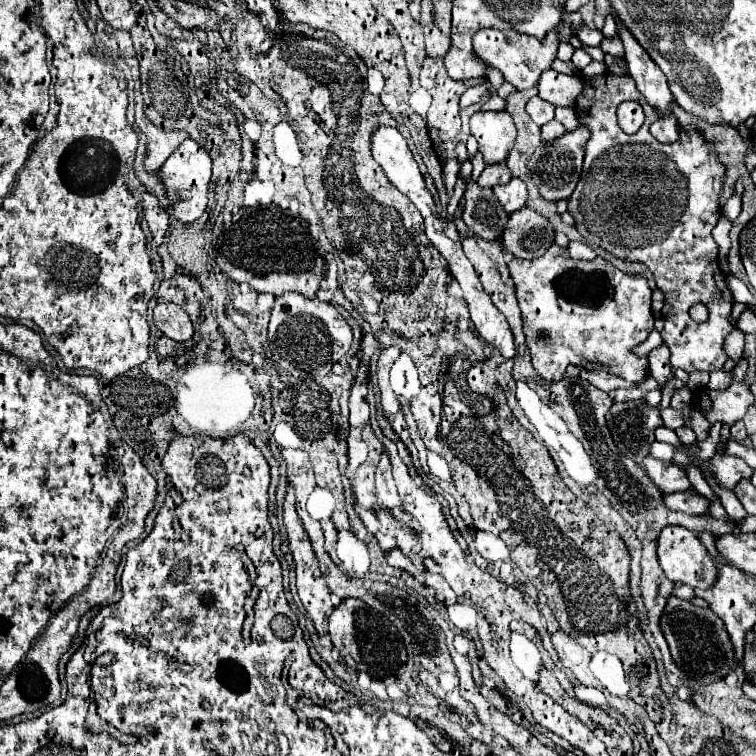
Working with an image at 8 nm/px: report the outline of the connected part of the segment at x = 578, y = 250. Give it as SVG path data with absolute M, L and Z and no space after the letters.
M570 241L570 243L568 243L568 251L570 251L570 255L572 255L574 259L592 261L592 259L596 257L594 249L590 249L588 245L584 245L584 243L580 243L580 241Z

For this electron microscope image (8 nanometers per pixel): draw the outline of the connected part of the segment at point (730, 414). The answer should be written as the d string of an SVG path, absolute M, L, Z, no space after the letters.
M740 359L734 369L734 383L728 391L710 391L712 409L706 413L706 419L710 423L722 421L722 423L736 423L744 417L746 409L754 403L752 393L748 391L746 383L746 361Z

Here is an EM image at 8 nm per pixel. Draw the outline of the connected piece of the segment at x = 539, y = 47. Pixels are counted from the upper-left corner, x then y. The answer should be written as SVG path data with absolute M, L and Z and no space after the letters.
M480 29L474 35L474 51L478 53L478 57L482 61L494 65L496 69L500 69L504 79L520 91L534 87L536 77L540 77L540 73L544 69L550 69L552 61L556 59L558 43L560 43L560 39L558 39L556 29L548 31L544 41L540 41L538 37L532 37L532 35L518 33L518 31L498 31L498 29Z

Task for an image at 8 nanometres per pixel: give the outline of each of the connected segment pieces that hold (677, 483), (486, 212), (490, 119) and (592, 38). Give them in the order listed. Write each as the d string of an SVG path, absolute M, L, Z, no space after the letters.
M646 457L642 467L648 471L648 477L656 483L656 487L664 495L690 487L690 481L688 481L686 473L680 473L680 469L676 469L676 463L664 465L660 461L652 461L652 457Z
M462 161L460 173L468 180L465 191L464 223L470 227L472 233L480 235L482 239L500 239L500 233L508 221L508 215L500 209L492 189L479 187L470 178L472 163Z
M506 111L474 113L470 117L470 133L478 141L486 165L504 163L516 141L516 127Z
M582 26L576 33L576 37L585 45L599 46L603 36L602 32L597 29L591 29L588 26Z

